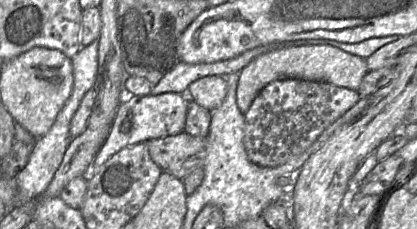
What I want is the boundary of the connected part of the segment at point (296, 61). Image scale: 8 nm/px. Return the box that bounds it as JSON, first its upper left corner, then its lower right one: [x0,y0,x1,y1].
[236,45,368,114]

